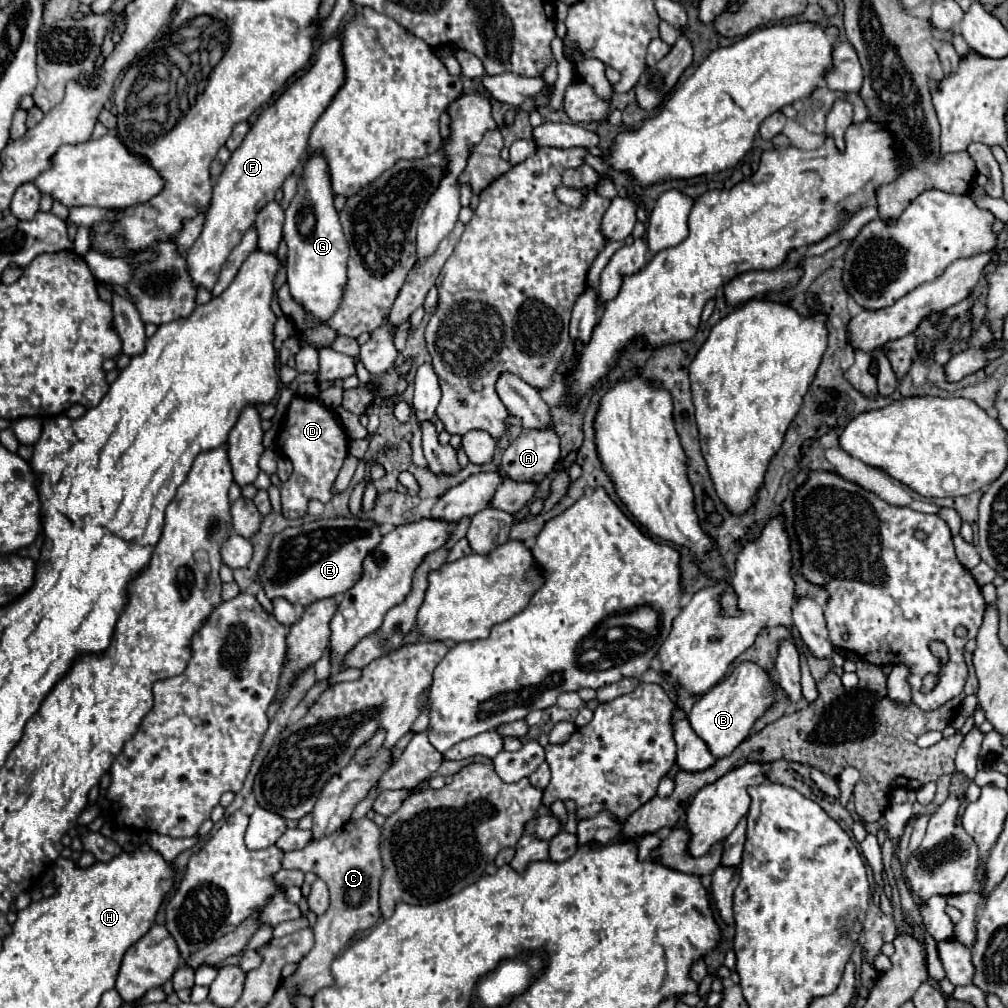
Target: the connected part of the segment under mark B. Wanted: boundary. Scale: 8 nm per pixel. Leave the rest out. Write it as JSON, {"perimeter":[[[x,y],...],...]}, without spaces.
{"perimeter":[[[741,661],[733,673],[711,687],[691,709],[689,721],[693,731],[707,743],[713,757],[725,757],[731,755],[731,751],[749,735],[755,721],[763,717],[779,697],[779,687],[771,679],[771,675],[761,669],[753,661]]]}

